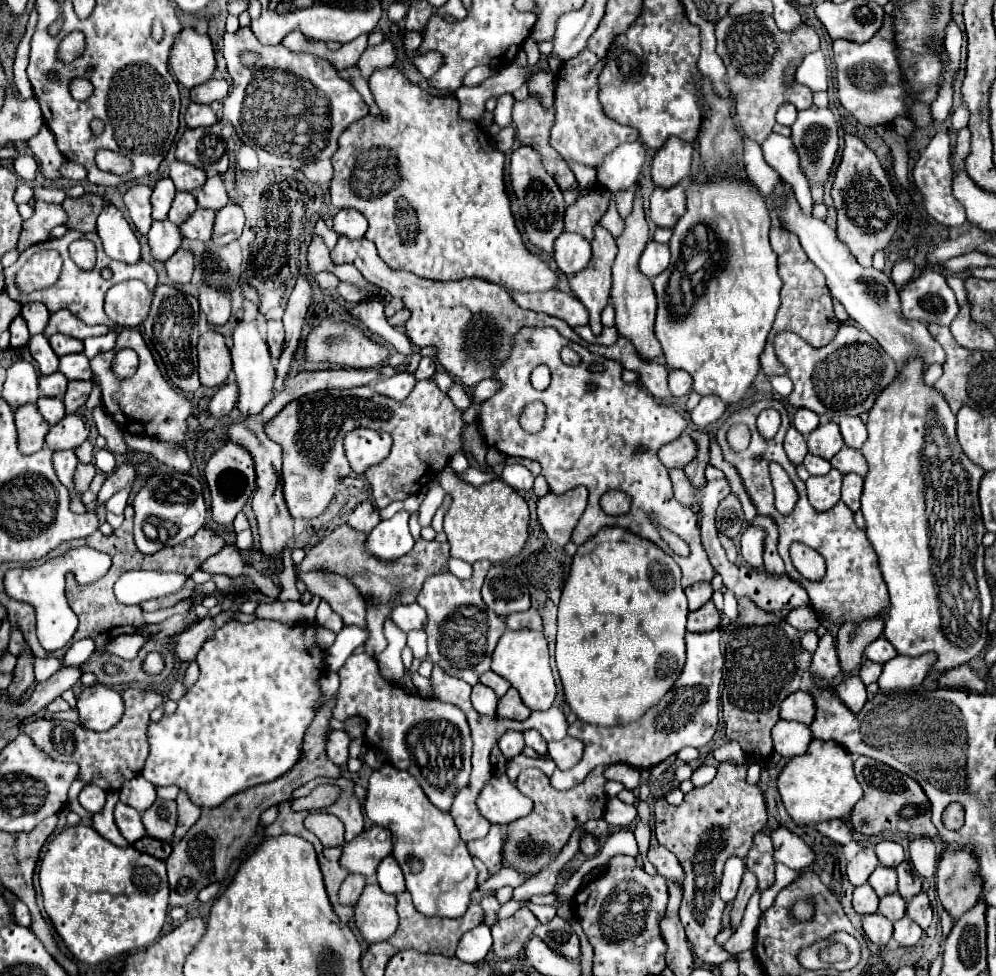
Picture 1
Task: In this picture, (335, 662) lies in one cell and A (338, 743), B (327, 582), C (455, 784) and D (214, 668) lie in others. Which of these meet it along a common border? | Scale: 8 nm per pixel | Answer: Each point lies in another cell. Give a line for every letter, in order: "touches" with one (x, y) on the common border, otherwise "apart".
A: apart
B: touches (358, 627)
C: touches (343, 661)
D: touches (325, 660)

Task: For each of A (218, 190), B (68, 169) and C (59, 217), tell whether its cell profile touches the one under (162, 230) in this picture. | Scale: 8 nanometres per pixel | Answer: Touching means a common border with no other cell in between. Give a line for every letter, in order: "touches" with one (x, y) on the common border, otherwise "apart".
A: apart
B: apart
C: apart

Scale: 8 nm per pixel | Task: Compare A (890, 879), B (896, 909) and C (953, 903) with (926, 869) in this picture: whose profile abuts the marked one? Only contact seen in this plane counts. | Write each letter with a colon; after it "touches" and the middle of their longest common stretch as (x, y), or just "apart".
A: apart
B: apart
C: touches (937, 866)

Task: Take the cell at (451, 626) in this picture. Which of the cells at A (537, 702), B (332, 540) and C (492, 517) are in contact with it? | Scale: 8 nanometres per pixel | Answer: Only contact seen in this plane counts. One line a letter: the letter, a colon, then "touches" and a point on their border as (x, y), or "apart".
A: touches (495, 647)
B: touches (425, 579)
C: touches (482, 560)

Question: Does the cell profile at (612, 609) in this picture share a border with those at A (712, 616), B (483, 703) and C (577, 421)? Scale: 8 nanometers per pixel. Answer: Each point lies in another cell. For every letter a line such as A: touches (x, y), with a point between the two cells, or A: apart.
A: touches (686, 620)
B: apart
C: touches (647, 540)

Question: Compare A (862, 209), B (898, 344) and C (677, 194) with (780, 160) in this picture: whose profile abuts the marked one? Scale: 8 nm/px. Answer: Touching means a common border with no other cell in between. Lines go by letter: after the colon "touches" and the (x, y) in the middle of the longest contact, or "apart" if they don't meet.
A: apart
B: touches (800, 206)
C: apart

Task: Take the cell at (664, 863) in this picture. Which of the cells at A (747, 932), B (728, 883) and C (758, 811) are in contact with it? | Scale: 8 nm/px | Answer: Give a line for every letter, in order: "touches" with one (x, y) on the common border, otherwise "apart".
A: apart
B: apart
C: touches (677, 860)

